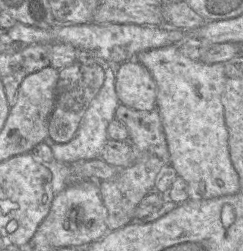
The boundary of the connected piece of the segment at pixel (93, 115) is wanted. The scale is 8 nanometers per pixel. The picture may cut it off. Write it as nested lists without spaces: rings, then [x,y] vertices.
[[[105,66],[104,83],[82,117],[74,137],[65,144],[54,142],[49,136],[45,138],[44,143],[51,148],[56,164],[70,164],[80,160],[100,158],[102,149],[108,140],[108,125],[115,118],[116,109],[120,104],[115,90],[116,67]]]

